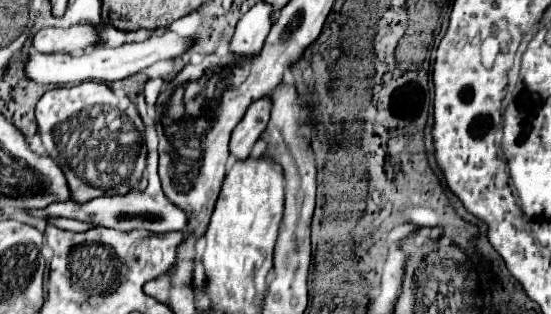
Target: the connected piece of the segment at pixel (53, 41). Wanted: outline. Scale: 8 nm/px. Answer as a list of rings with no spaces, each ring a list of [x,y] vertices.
[[[71,26],[71,28],[41,28],[33,40],[31,46],[37,52],[43,54],[57,54],[57,52],[77,52],[77,50],[89,50],[97,44],[97,32],[93,26]]]

